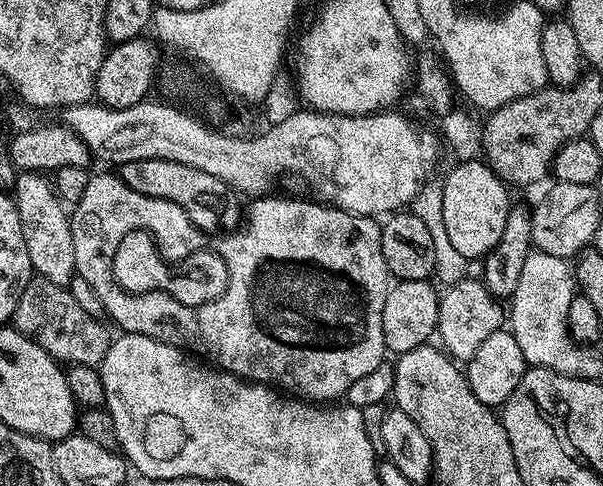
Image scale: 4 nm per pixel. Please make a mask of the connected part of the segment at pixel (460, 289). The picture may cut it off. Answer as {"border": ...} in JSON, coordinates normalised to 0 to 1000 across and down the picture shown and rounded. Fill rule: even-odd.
{"border":[[[776,566],[728,605],[723,685],[736,724],[758,747],[786,739],[786,722],[793,722],[793,714],[799,714],[799,706],[806,706],[806,698],[813,698],[813,689],[819,689],[819,681],[826,681],[839,660],[837,630],[809,601],[801,576],[789,572],[788,578],[784,570]]]}

